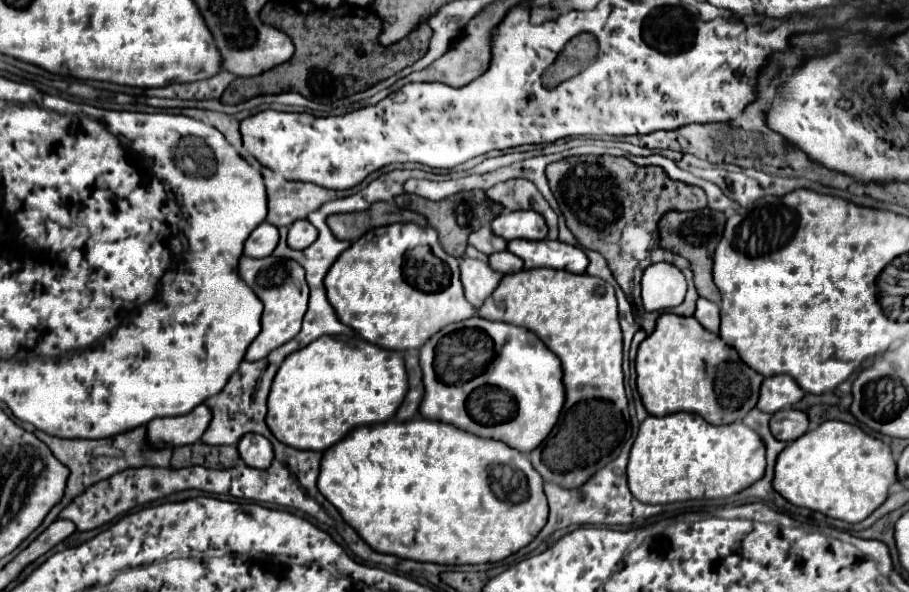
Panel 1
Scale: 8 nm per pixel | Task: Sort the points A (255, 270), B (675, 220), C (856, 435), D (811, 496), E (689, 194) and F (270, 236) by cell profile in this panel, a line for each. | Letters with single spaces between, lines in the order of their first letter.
A
B
C D
E
F

